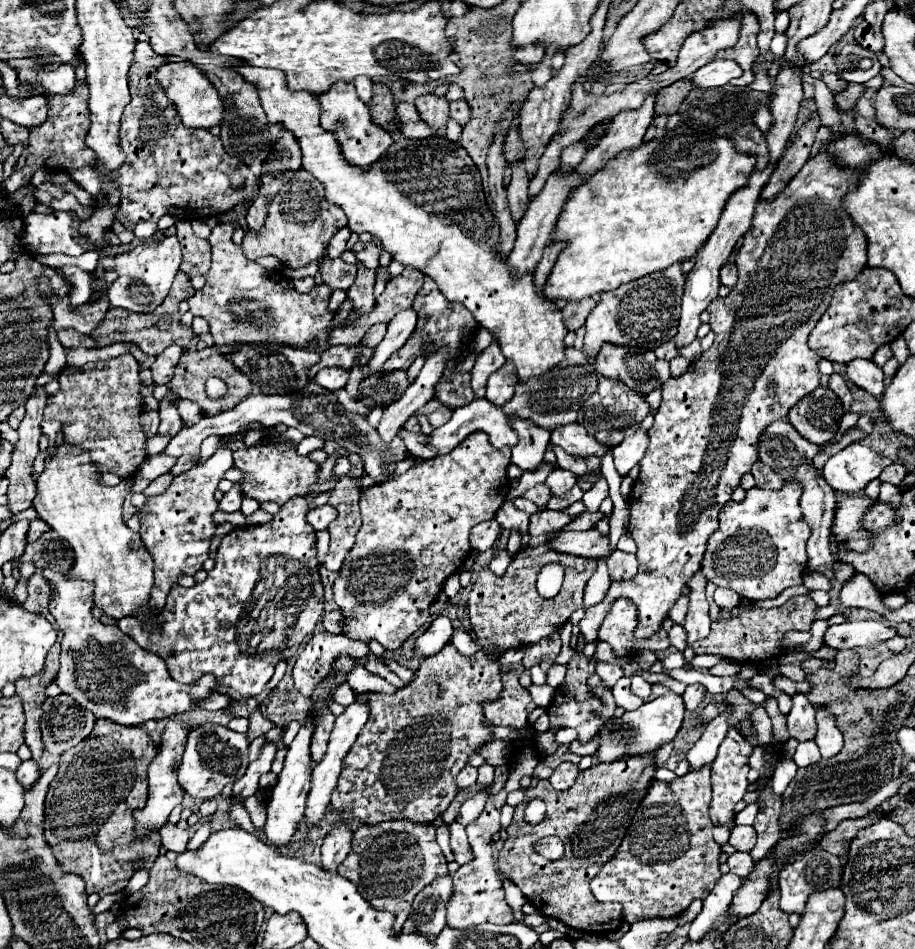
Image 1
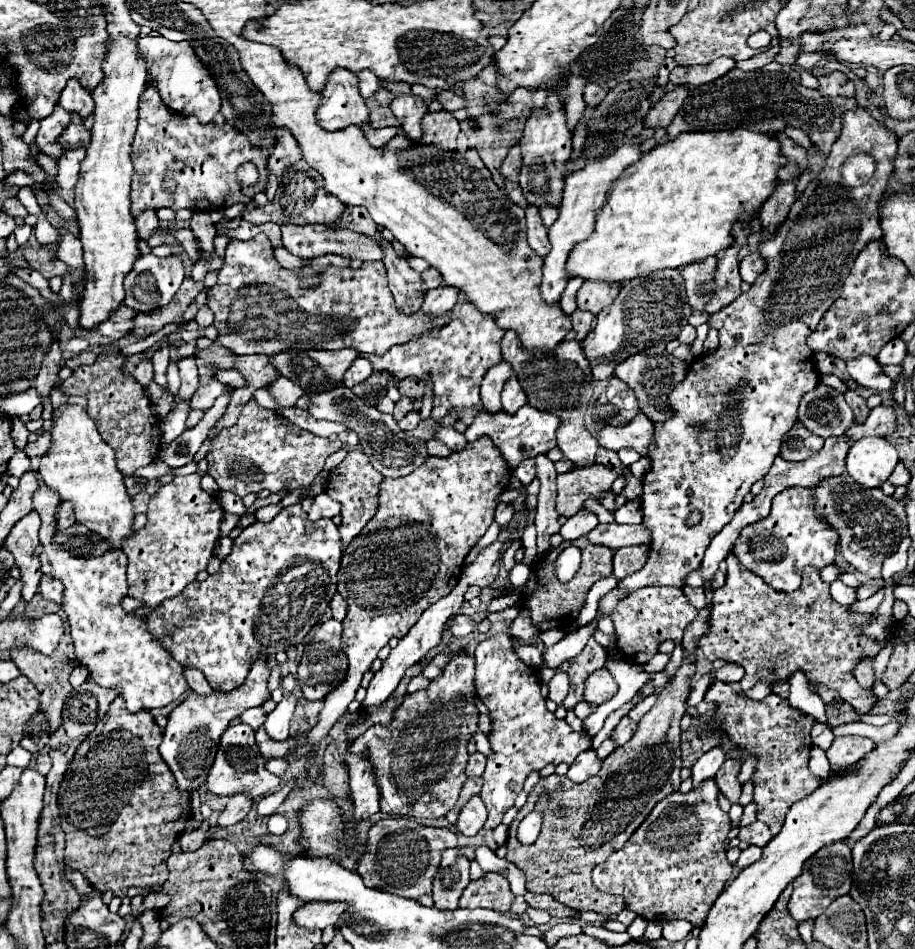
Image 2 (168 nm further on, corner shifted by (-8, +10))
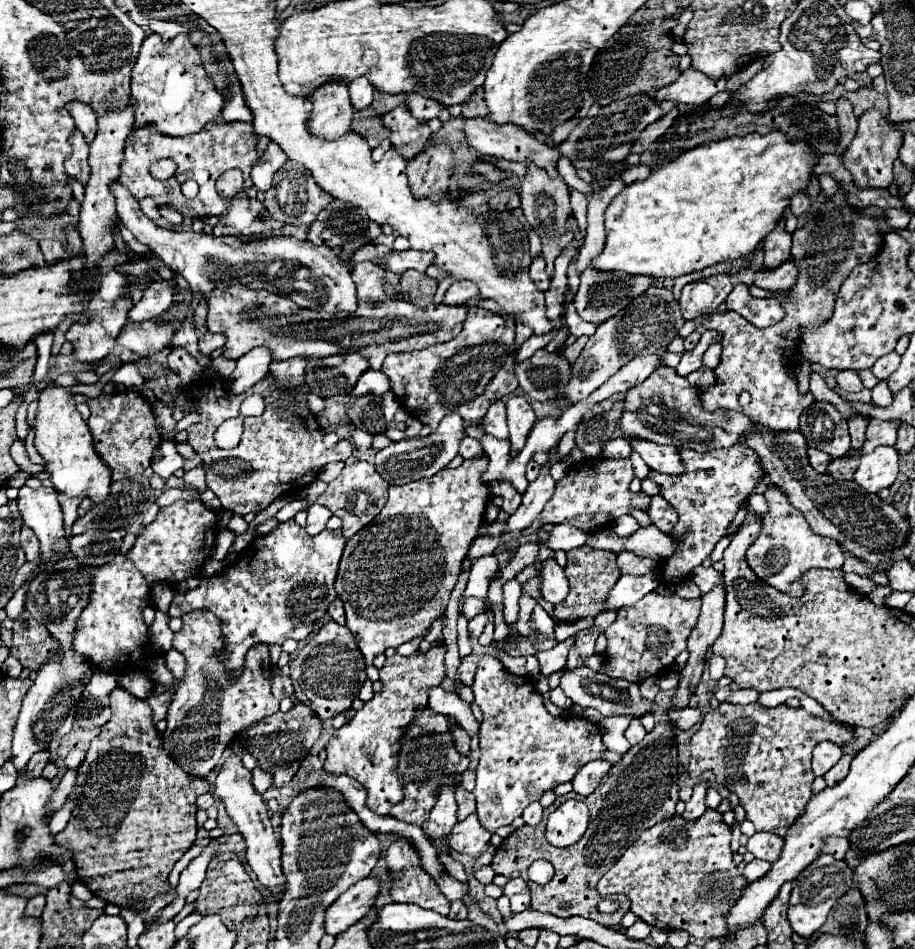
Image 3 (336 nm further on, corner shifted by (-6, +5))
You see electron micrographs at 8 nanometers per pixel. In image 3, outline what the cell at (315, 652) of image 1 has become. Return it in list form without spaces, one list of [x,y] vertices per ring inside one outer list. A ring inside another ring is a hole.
[[[334,621],[326,623],[312,639],[308,639],[308,643],[292,659],[290,667],[296,697],[306,703],[320,719],[330,719],[336,713],[350,709],[350,703],[358,697],[358,689],[366,681],[366,665],[354,635],[348,627]]]

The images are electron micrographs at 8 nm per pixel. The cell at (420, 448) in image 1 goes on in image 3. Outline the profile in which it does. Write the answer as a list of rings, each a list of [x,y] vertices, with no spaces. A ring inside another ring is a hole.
[[[464,437],[464,439],[462,439],[458,455],[462,455],[464,459],[470,459],[470,457],[478,457],[478,455],[482,455],[482,453],[484,453],[484,449],[482,449],[482,445],[478,443],[478,439],[470,439],[470,437]]]

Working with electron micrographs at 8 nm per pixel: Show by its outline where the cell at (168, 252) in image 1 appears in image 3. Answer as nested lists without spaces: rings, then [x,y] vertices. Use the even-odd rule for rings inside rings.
[[[156,279],[150,283],[150,287],[144,289],[142,299],[128,311],[128,317],[132,321],[148,321],[156,319],[160,313],[164,313],[174,301],[174,287],[170,281]]]

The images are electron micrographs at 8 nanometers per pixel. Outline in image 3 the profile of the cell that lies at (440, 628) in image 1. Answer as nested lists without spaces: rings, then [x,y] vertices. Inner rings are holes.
[[[480,613],[480,615],[472,617],[472,619],[468,621],[468,633],[470,633],[470,637],[472,637],[472,639],[474,639],[474,637],[480,637],[480,633],[482,633],[482,629],[484,629],[486,623],[488,623],[488,615],[486,615],[486,613]]]

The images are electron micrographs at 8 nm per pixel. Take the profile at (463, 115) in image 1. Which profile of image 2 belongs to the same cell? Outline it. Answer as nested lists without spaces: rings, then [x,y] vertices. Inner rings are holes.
[[[444,90],[444,92],[436,92],[436,96],[440,102],[442,102],[442,108],[448,110],[448,112],[454,112],[454,110],[460,110],[460,108],[466,108],[466,102],[462,96],[456,96],[452,90]]]

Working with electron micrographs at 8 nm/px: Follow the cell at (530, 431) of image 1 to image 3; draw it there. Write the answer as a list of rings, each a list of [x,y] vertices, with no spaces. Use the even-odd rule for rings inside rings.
[[[554,557],[542,561],[540,567],[540,579],[542,579],[542,597],[550,603],[560,603],[568,593],[568,579],[564,575],[564,569],[556,563]]]

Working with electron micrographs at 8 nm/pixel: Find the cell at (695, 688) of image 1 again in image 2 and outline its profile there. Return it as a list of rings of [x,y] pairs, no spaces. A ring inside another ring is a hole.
[[[714,682],[704,700],[718,702],[712,722],[704,726],[704,732],[724,732],[736,748],[742,748],[748,752],[748,756],[756,758],[756,770],[752,778],[752,802],[758,806],[758,820],[768,824],[770,832],[776,836],[784,824],[784,816],[790,806],[812,794],[822,784],[821,779],[813,775],[808,768],[808,758],[812,750],[810,730],[816,720],[792,708],[788,700],[780,698],[778,694],[770,694],[762,702],[756,702],[732,692],[732,688],[724,682]]]

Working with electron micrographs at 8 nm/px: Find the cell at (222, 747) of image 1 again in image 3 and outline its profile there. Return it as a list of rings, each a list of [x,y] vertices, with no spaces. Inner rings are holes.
[[[232,753],[226,759],[226,763],[222,765],[222,769],[218,771],[212,793],[216,797],[220,797],[220,801],[226,807],[226,813],[232,817],[238,831],[242,833],[242,837],[246,841],[246,861],[252,867],[252,871],[256,873],[258,881],[264,887],[268,887],[276,895],[276,899],[280,899],[282,889],[284,889],[284,875],[282,875],[282,867],[280,867],[280,841],[274,835],[274,827],[268,819],[268,807],[266,807],[262,795],[258,791],[256,793],[254,791],[256,789],[252,785],[252,771],[242,765],[242,759],[238,753]]]

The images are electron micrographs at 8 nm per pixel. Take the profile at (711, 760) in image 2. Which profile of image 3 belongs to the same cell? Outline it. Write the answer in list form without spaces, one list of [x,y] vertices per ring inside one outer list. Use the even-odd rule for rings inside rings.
[[[700,781],[698,785],[694,785],[694,793],[692,793],[690,801],[686,801],[686,811],[682,813],[686,819],[698,819],[704,813],[706,791],[708,791],[708,781]]]

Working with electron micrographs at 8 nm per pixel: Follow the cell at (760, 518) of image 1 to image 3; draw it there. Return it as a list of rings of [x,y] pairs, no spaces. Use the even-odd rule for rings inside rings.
[[[770,487],[766,493],[766,503],[768,503],[768,513],[762,515],[762,531],[758,539],[748,547],[746,551],[746,561],[750,569],[768,585],[776,587],[778,591],[790,595],[790,597],[800,597],[804,593],[800,585],[800,577],[804,571],[812,567],[820,569],[840,569],[844,563],[844,553],[842,547],[828,537],[816,535],[810,525],[806,523],[804,515],[790,505],[786,495],[778,491],[778,487]]]

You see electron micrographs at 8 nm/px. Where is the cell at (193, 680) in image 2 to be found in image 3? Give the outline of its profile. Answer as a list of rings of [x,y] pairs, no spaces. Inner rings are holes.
[[[170,649],[170,651],[166,653],[166,667],[170,667],[170,671],[174,673],[174,677],[176,677],[178,681],[184,679],[184,673],[186,673],[186,659],[184,659],[184,655],[182,655],[180,651]]]

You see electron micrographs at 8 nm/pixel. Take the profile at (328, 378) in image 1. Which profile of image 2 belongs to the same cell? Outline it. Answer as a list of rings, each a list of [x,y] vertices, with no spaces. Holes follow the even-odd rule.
[[[358,358],[358,360],[356,360],[356,364],[352,366],[352,370],[348,370],[348,374],[344,376],[344,386],[354,388],[356,384],[364,382],[372,372],[374,372],[372,364],[370,364],[366,358]]]

